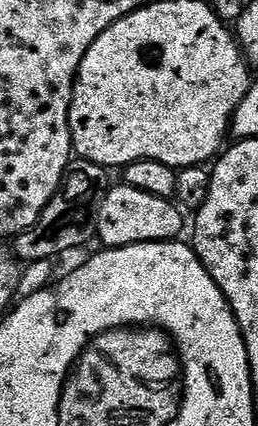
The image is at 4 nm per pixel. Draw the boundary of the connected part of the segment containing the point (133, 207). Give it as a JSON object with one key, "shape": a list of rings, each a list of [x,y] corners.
{"shape":[[[122,183],[116,185],[116,189],[115,186],[108,188],[95,224],[95,232],[104,240],[106,248],[120,249],[150,241],[173,241],[180,236],[185,213],[174,200],[149,195]]]}

